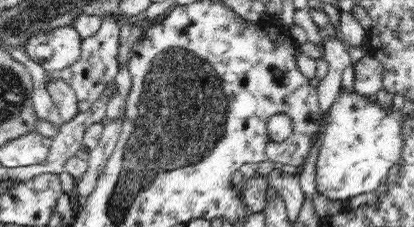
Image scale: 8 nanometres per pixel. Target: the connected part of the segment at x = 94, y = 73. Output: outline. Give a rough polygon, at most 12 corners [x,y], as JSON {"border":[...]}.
{"border":[[110,17],[80,41],[80,57],[55,73],[88,111],[119,71],[120,27]]}

